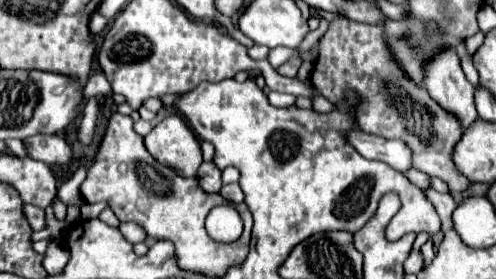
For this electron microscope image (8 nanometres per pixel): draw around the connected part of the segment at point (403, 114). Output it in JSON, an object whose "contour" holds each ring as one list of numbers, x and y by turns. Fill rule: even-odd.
{"contour":[[346,17,330,21,328,31,320,39,320,55,314,63,310,81,330,103,344,97,344,87,360,91,360,95,368,99,368,107,356,115,356,123,360,123,362,131,384,135,388,139,404,139,414,151,414,169,420,169,430,177,440,177,450,191,468,191,472,185,470,179,466,179,452,161,454,147,462,137,460,123,440,109,424,87,412,87,412,83,404,83,404,79,396,75,396,67,388,63,382,25,356,23]]}

